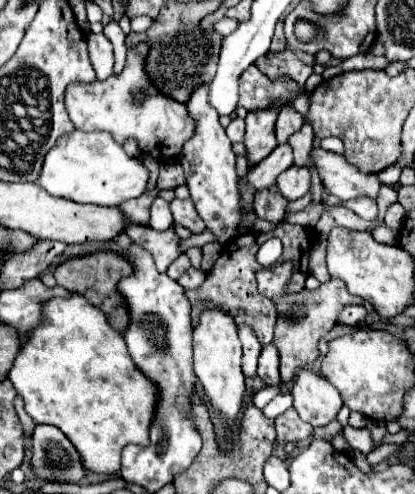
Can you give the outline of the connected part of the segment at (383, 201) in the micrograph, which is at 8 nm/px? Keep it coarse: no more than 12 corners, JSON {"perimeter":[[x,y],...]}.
{"perimeter":[[390,186],[382,188],[378,196],[378,220],[390,204],[398,202],[398,192]]}

